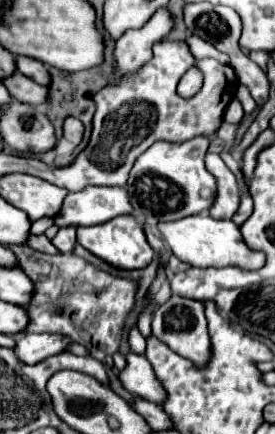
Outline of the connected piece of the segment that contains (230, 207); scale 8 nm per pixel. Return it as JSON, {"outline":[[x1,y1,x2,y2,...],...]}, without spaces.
{"outline":[[207,155,207,169,215,173,219,179,219,195,215,197,215,205,209,209,209,215,215,219,231,219,239,207,239,185,231,169,219,155]]}

